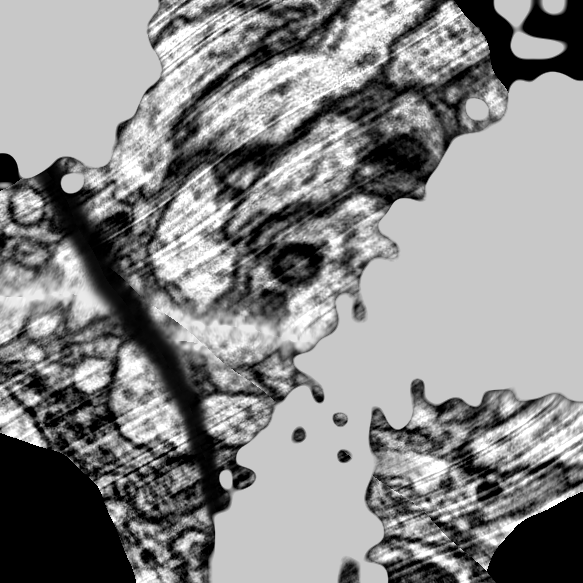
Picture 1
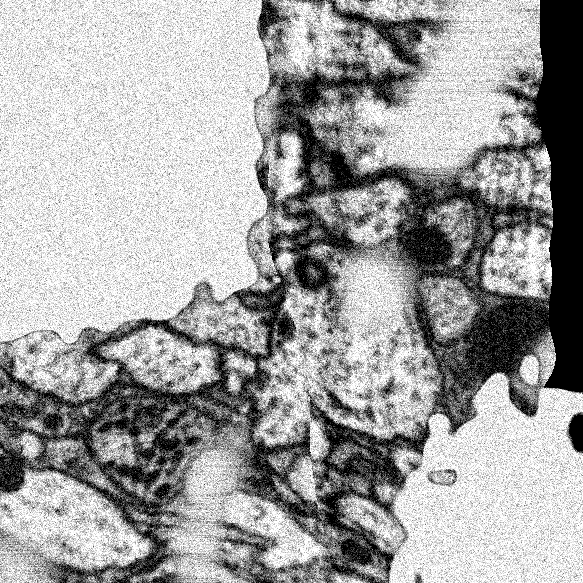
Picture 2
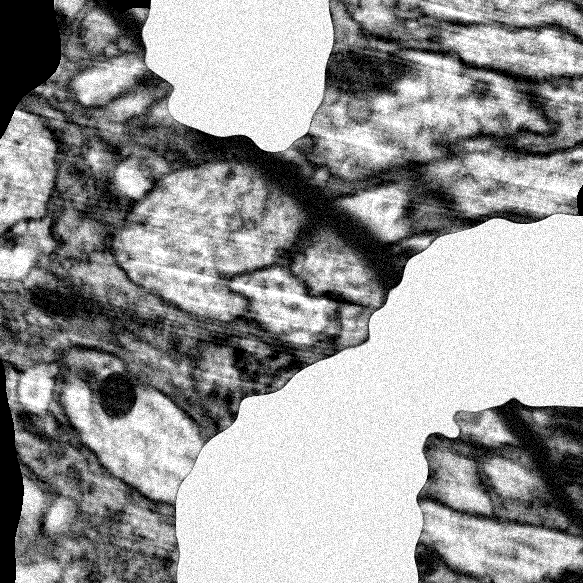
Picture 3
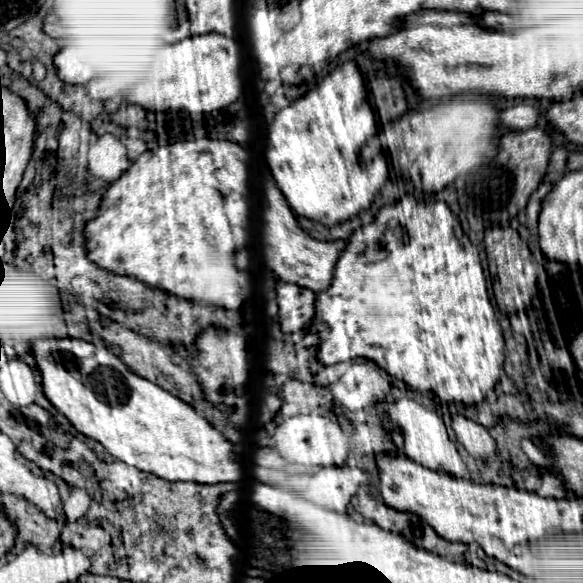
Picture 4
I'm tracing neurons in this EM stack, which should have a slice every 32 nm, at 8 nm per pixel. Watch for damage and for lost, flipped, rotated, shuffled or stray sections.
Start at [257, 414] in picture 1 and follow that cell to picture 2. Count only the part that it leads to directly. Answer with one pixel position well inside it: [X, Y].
[174, 366]

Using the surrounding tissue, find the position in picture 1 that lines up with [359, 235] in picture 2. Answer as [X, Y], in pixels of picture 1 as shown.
[320, 186]

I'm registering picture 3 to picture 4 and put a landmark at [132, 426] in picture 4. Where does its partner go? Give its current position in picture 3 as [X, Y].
[128, 435]

